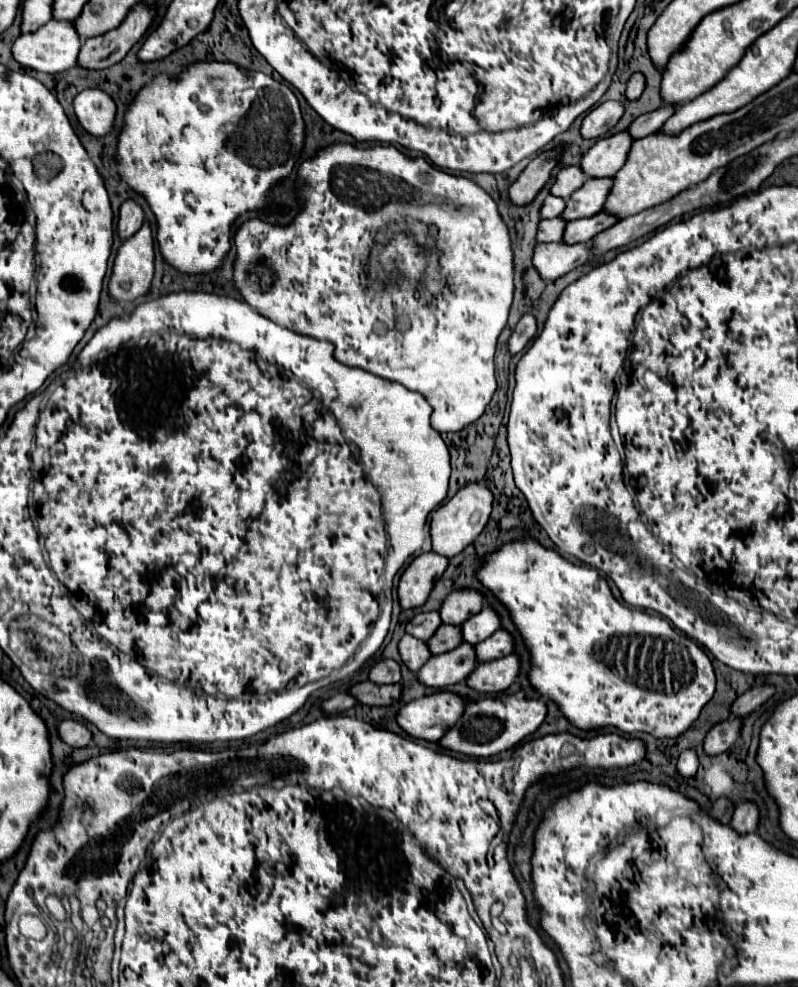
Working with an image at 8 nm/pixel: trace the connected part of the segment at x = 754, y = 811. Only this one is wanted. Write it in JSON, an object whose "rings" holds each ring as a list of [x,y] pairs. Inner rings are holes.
{"rings":[[[750,800],[742,802],[736,806],[734,810],[734,818],[732,818],[732,826],[738,830],[738,832],[754,832],[758,828],[758,806]]]}

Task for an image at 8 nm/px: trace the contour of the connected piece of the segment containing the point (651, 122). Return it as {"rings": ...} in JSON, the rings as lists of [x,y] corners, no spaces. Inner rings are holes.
{"rings":[[[662,104],[658,110],[652,110],[652,114],[642,114],[642,118],[636,118],[632,124],[630,124],[630,134],[638,140],[638,138],[644,138],[652,132],[658,132],[664,122],[678,110],[678,106],[666,106]]]}

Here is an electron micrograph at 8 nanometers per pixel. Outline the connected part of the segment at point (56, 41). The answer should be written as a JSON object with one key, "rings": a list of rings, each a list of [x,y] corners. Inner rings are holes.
{"rings":[[[50,20],[46,26],[40,26],[36,32],[30,32],[30,34],[22,34],[14,46],[12,46],[12,54],[14,58],[24,64],[24,66],[30,66],[34,70],[40,70],[40,72],[64,72],[72,66],[76,66],[78,62],[78,50],[82,48],[82,38],[80,34],[76,32],[76,26],[74,26],[74,20],[70,22],[58,22],[58,20]]]}

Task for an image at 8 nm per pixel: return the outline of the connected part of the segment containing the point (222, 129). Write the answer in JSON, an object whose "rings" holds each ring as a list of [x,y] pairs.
{"rings":[[[198,62],[198,64],[190,66],[190,70],[184,72],[178,82],[170,82],[168,76],[158,76],[158,78],[154,78],[152,84],[144,86],[140,90],[140,94],[136,96],[136,100],[130,104],[130,108],[126,112],[126,126],[124,126],[124,130],[120,134],[120,142],[118,142],[118,164],[120,164],[122,178],[126,178],[126,182],[148,200],[152,212],[156,214],[156,220],[158,220],[156,238],[158,238],[164,260],[168,264],[172,264],[174,268],[178,268],[180,272],[200,274],[200,272],[212,272],[222,264],[222,258],[230,250],[228,232],[230,232],[230,226],[234,224],[234,220],[248,210],[262,210],[264,206],[268,206],[268,198],[266,198],[268,188],[292,172],[292,168],[302,152],[302,146],[304,146],[304,122],[302,122],[298,98],[286,84],[280,84],[262,72],[248,72],[248,70],[242,70],[228,62]]]}

